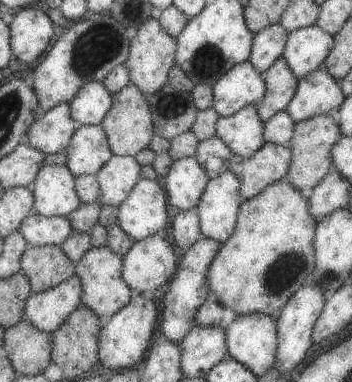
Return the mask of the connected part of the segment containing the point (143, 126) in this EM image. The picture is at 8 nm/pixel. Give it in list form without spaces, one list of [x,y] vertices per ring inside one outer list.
[[[128,82],[120,91],[112,94],[112,105],[102,117],[99,126],[107,139],[113,155],[133,156],[147,147],[153,136],[152,121],[144,94]]]

